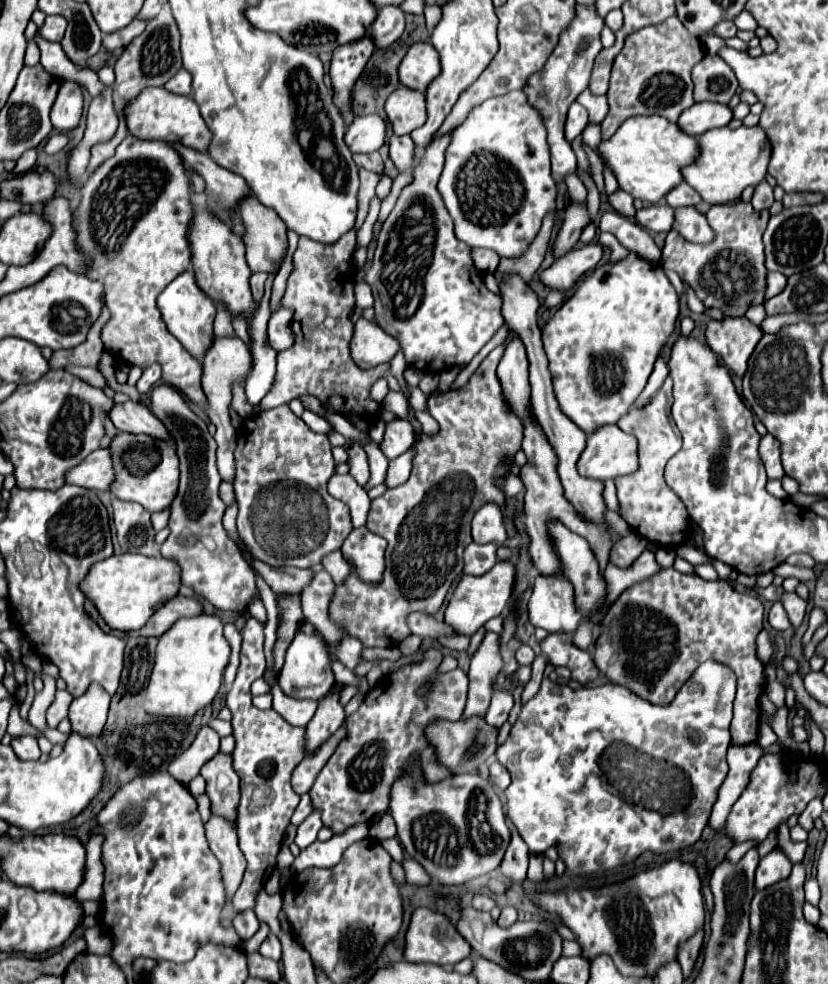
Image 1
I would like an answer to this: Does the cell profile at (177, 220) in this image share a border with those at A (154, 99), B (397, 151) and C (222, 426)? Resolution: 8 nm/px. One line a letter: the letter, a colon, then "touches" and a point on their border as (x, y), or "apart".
A: touches (150, 139)
B: apart
C: touches (201, 385)

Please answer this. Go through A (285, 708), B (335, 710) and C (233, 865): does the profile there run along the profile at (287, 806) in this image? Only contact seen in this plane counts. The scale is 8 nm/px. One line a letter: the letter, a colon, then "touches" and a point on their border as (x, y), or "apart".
A: touches (286, 720)
B: touches (304, 741)
C: touches (244, 859)

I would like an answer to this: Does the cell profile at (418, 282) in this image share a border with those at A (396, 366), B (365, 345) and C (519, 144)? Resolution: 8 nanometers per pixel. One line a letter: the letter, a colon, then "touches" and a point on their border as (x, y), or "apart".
A: touches (403, 357)
B: touches (390, 334)
C: touches (442, 198)

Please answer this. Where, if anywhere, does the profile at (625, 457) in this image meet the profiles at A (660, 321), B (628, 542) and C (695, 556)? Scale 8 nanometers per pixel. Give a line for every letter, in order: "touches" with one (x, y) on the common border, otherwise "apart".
A: touches (601, 426)
B: apart
C: apart

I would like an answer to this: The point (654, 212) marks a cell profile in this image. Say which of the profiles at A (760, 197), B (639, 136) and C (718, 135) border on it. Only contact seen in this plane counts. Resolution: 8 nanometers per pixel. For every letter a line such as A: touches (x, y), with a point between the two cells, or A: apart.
A: apart
B: touches (654, 203)
C: apart

